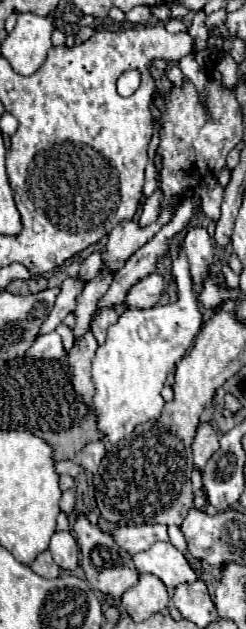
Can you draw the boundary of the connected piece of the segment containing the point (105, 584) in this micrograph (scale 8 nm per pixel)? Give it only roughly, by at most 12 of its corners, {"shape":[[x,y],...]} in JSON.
{"shape":[[76,517],[92,589],[122,597],[138,583],[132,557],[108,533]]}

